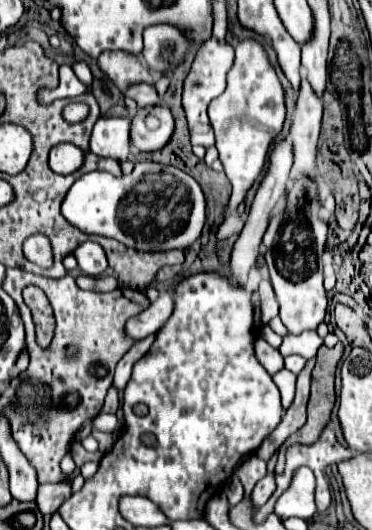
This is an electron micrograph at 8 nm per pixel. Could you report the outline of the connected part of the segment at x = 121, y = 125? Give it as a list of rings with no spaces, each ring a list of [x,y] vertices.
[[[101,116],[92,130],[90,152],[124,162],[130,154],[130,118]]]

